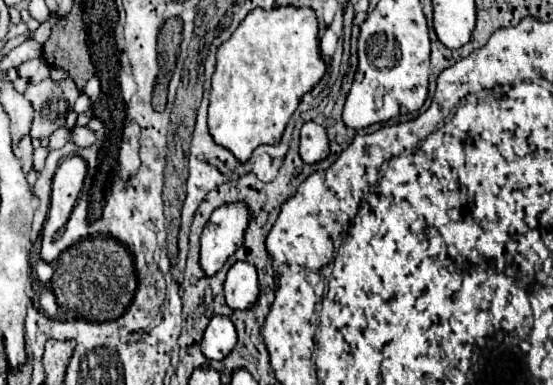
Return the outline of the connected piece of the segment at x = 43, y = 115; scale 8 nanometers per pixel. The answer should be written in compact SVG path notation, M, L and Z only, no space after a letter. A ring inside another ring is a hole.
M46 78L40 84L30 84L24 90L24 98L34 108L34 124L30 136L40 140L62 128L66 114L72 110L78 96L80 92L72 78L62 78L58 82Z

